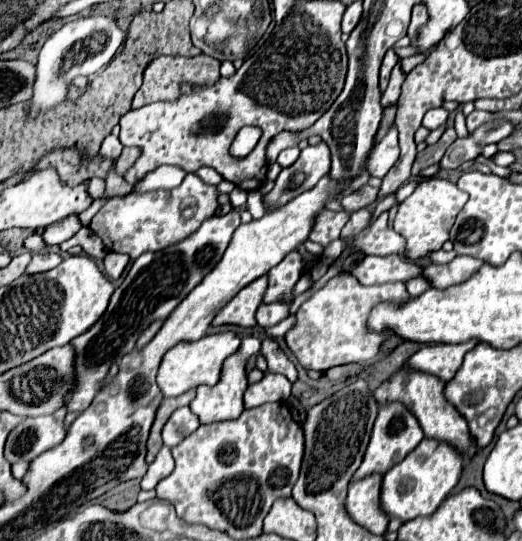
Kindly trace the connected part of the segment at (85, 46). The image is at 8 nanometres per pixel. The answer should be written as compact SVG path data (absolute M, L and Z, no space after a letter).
M82 16L66 22L60 30L56 30L40 50L38 66L36 66L36 84L32 96L30 118L36 118L46 108L60 104L68 96L68 88L72 78L76 76L92 76L100 72L116 54L116 50L126 40L126 32L118 26L112 16Z

